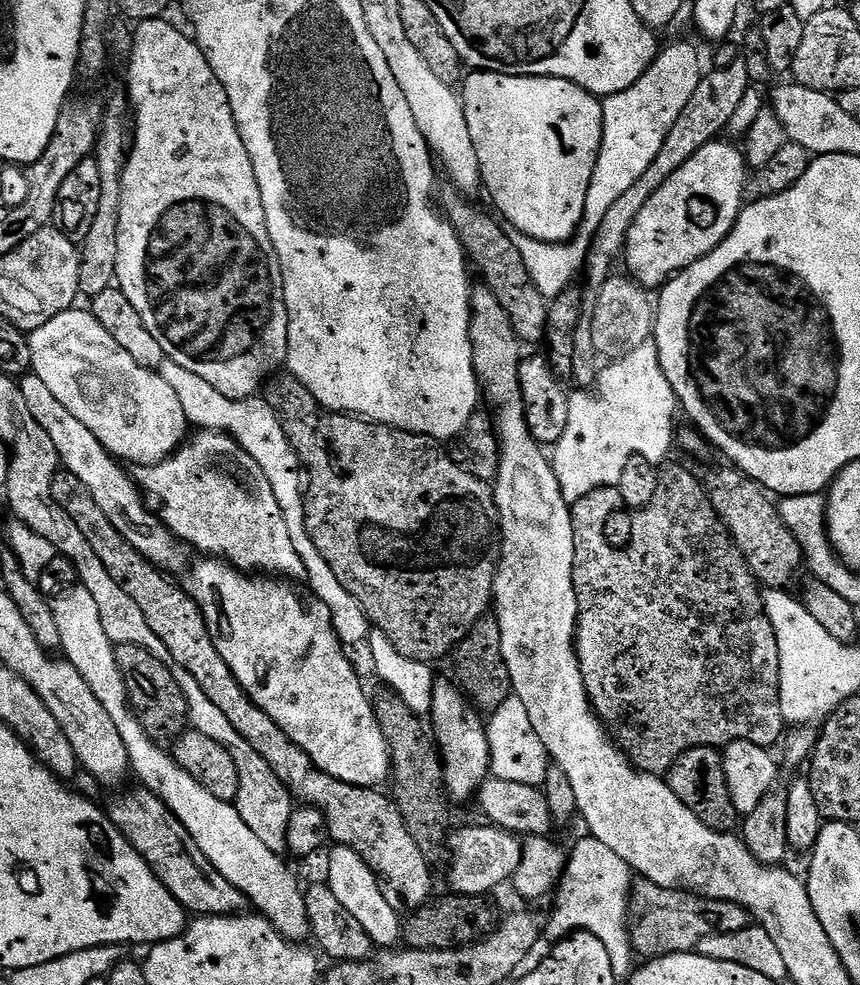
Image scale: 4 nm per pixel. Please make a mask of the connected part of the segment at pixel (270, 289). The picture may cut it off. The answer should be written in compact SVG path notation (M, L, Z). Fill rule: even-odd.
M168 18L139 21L132 32L132 50L126 56L126 60L128 60L128 88L126 87L126 95L130 101L130 107L134 117L134 131L130 136L128 161L124 167L122 182L120 183L116 284L122 290L122 294L126 294L126 298L130 298L134 310L138 310L138 315L142 317L142 322L146 322L146 330L150 330L150 334L154 334L154 339L157 340L158 346L162 346L162 350L167 359L173 360L175 364L182 366L186 370L190 370L190 374L198 374L198 378L210 382L210 386L214 386L214 390L218 390L218 394L222 394L227 400L247 400L255 397L263 389L268 377L275 376L277 372L281 371L288 360L288 311L286 310L286 302L284 301L282 270L280 269L280 260L276 257L274 242L270 242L270 230L266 222L266 210L262 210L262 190L258 190L258 178L254 178L254 166L252 165L250 154L246 150L246 142L242 142L242 134L238 134L238 126L234 122L234 114L230 110L230 98L226 98L226 90L222 86L222 82L218 82L218 74L214 74L214 70L210 66L206 54L202 51L199 44L196 43L195 39L187 31L185 32L180 28L175 28L168 21Z

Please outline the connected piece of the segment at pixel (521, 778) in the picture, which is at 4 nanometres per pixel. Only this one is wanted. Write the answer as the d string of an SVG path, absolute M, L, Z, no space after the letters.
M509 694L486 720L488 745L490 746L491 775L506 782L522 782L523 784L543 785L550 767L550 757L546 746L542 746L542 738L534 734L534 726L530 723L530 714L526 714L526 706L515 696Z

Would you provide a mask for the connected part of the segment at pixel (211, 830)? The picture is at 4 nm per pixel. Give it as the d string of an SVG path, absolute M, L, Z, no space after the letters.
M75 586L69 592L61 594L57 600L51 601L54 622L58 622L58 634L62 634L59 651L63 659L73 664L86 678L86 686L94 690L94 698L102 702L106 714L114 721L118 734L122 734L122 742L126 742L126 754L131 771L141 780L143 787L153 792L190 830L190 838L198 842L198 850L206 854L206 858L238 890L242 890L249 905L259 915L265 916L276 927L285 940L293 942L307 941L310 936L305 889L300 888L296 876L284 865L284 856L270 850L242 822L242 814L238 814L235 803L214 798L210 790L201 781L195 780L186 770L178 766L173 755L163 752L161 745L140 725L140 719L128 703L126 682L118 670L116 650L110 638L106 638L106 630L102 630L102 618L98 614L98 605L90 595L90 590Z

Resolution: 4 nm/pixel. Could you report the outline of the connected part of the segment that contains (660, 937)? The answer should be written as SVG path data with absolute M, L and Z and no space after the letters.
M640 878L633 883L628 899L628 939L632 941L632 951L640 958L673 956L679 952L695 952L702 938L718 934L738 934L738 930L750 927L748 911L732 900L711 900L705 896L696 896L692 892L682 892L678 888L658 886L654 882Z

